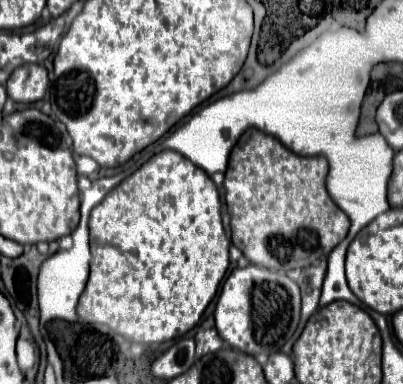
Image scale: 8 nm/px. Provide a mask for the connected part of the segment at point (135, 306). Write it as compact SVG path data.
M164 150L156 156L152 156L146 164L142 164L132 176L128 176L126 180L122 180L98 206L92 208L90 212L90 278L88 284L78 300L78 316L86 322L100 322L110 326L114 332L122 334L124 338L132 340L132 342L142 342L142 344L154 344L154 342L166 342L178 336L184 336L188 330L192 330L198 322L202 312L206 310L206 306L210 304L210 300L214 298L220 280L224 278L226 270L228 270L228 248L230 248L230 240L224 234L222 228L222 218L220 218L220 196L218 190L214 186L214 182L210 180L210 176L196 168L190 160L184 160L184 156L180 156L178 152L172 150Z

